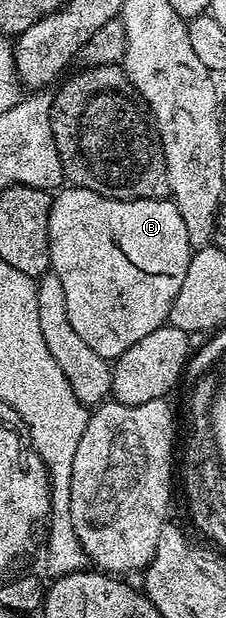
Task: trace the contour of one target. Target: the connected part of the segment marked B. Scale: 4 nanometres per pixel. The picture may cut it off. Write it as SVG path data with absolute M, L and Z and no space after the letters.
M64 186L51 201L47 240L51 250L51 271L57 277L61 277L61 285L65 289L65 309L69 309L69 325L73 325L73 333L78 333L81 341L85 341L85 345L89 345L93 353L97 353L105 360L114 361L121 353L125 353L125 349L129 349L129 345L137 345L141 337L149 337L149 333L153 333L170 320L171 306L181 289L181 281L185 281L185 273L189 269L189 261L193 254L189 233L185 229L185 221L181 221L181 213L170 198L110 199L84 187Z

